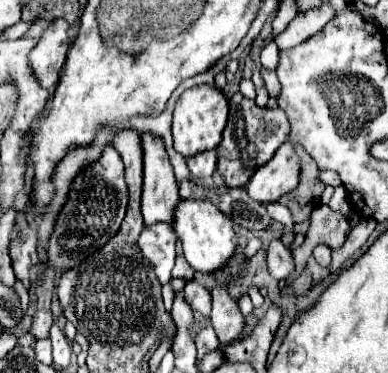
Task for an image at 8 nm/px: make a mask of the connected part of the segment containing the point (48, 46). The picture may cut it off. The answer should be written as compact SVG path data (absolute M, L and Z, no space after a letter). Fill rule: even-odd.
M55 19L45 29L37 47L31 51L31 67L39 83L47 89L57 85L61 67L67 57L67 49L71 43L71 31L65 19Z

